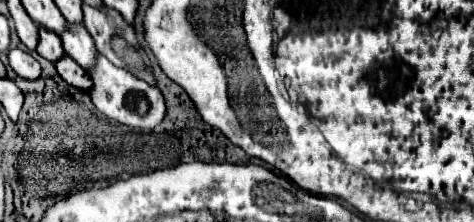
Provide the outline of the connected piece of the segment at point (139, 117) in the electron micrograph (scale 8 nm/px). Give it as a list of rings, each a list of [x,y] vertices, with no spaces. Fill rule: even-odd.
[[[98,56],[96,68],[90,72],[90,76],[94,78],[94,90],[90,92],[90,98],[92,98],[94,106],[108,118],[112,118],[124,126],[140,128],[140,130],[150,130],[164,120],[166,104],[164,104],[164,96],[158,88],[134,78],[130,72],[126,72],[122,68],[116,68],[104,56]]]

